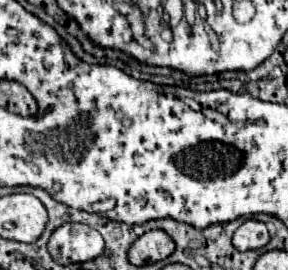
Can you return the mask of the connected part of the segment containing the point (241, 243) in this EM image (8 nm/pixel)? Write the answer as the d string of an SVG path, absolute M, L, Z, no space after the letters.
M246 220L232 236L232 244L236 250L246 252L246 250L256 250L266 246L270 240L268 236L268 228L258 222L258 220Z

